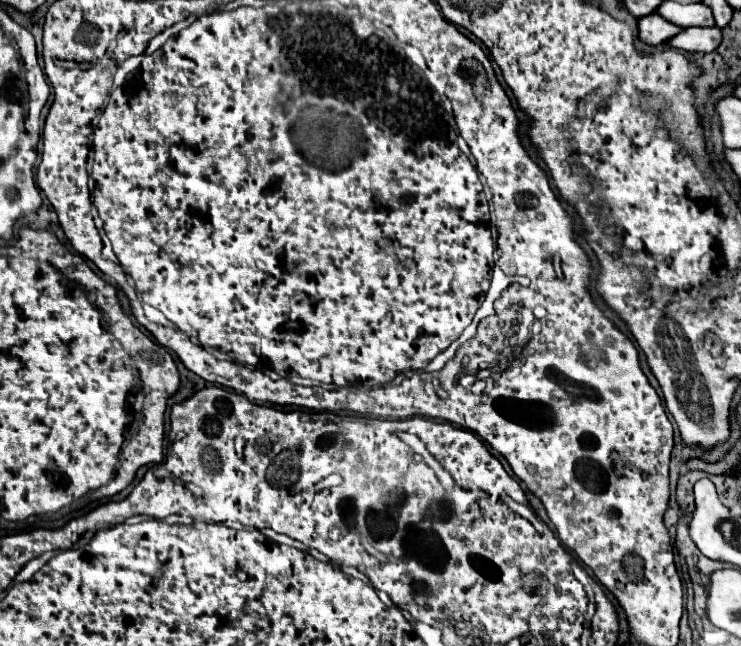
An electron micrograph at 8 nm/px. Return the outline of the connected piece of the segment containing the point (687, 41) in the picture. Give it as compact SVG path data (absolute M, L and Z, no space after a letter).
M685 28L673 38L665 42L665 46L671 46L681 52L713 52L717 44L721 42L721 30L713 28Z

